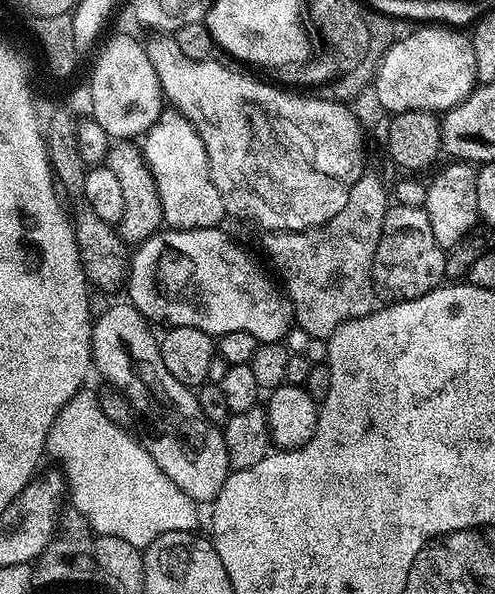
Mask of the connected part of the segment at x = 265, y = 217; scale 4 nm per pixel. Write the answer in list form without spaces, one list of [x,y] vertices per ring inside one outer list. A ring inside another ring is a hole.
[[[174,36],[152,37],[151,41],[145,42],[146,54],[148,59],[152,59],[152,71],[156,71],[156,79],[160,79],[162,96],[169,104],[170,101],[174,104],[171,106],[177,112],[189,119],[192,127],[196,127],[208,155],[212,183],[216,183],[216,191],[220,191],[231,218],[255,221],[262,231],[298,233],[301,229],[315,229],[318,225],[328,223],[328,219],[332,219],[332,215],[336,215],[336,211],[340,211],[340,207],[348,203],[348,191],[352,191],[354,184],[368,169],[362,125],[354,118],[349,104],[333,99],[321,101],[318,97],[301,97],[301,92],[287,91],[274,83],[265,85],[264,82],[249,77],[246,71],[230,71],[212,60],[188,59],[188,55],[180,52]],[[278,115],[292,119],[292,123],[310,123],[312,147],[320,151],[320,163],[324,163],[326,159],[326,165],[330,169],[328,183],[332,185],[316,185],[320,189],[318,199],[276,199],[274,209],[264,209],[260,201],[254,199],[254,171],[246,171],[246,145],[250,147],[254,133],[258,133],[254,129],[254,117],[264,117],[262,121],[266,121],[266,117]],[[314,123],[330,123],[330,127],[324,129],[326,133],[322,135],[322,131],[314,129]],[[282,203],[294,205],[282,207]]]

